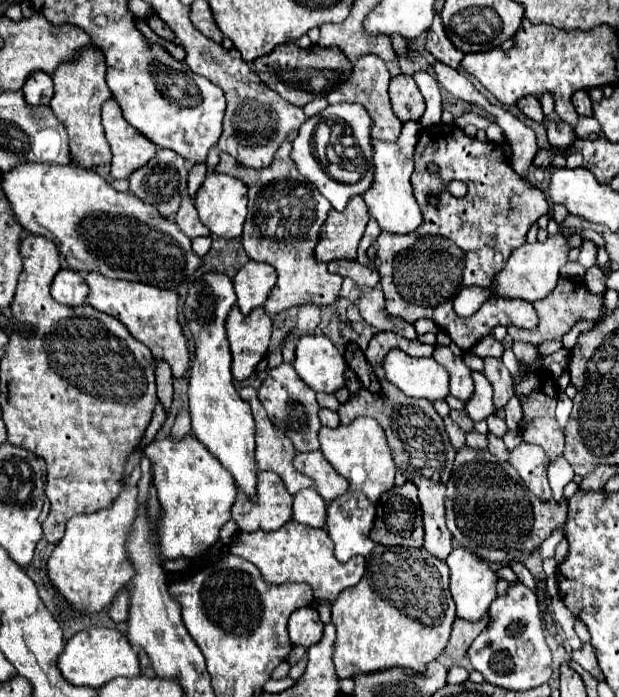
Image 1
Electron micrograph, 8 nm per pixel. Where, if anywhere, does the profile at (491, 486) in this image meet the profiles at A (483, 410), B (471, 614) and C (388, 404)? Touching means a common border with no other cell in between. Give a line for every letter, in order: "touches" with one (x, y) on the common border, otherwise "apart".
A: apart
B: touches (474, 553)
C: touches (445, 495)

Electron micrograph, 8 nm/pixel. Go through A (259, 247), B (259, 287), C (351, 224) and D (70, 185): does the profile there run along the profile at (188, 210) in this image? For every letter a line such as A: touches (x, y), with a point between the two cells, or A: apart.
A: apart
B: apart
C: apart
D: touches (180, 229)

